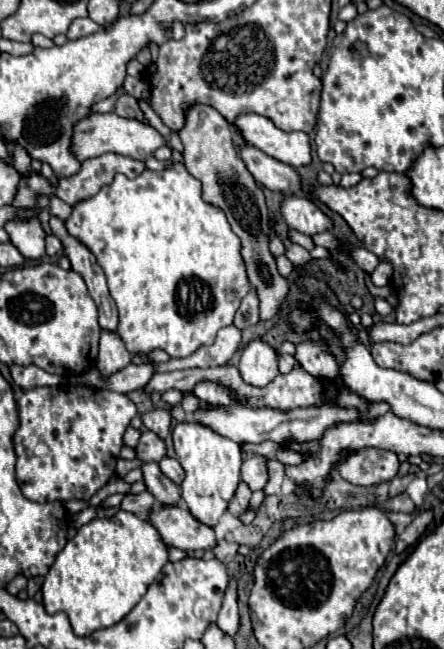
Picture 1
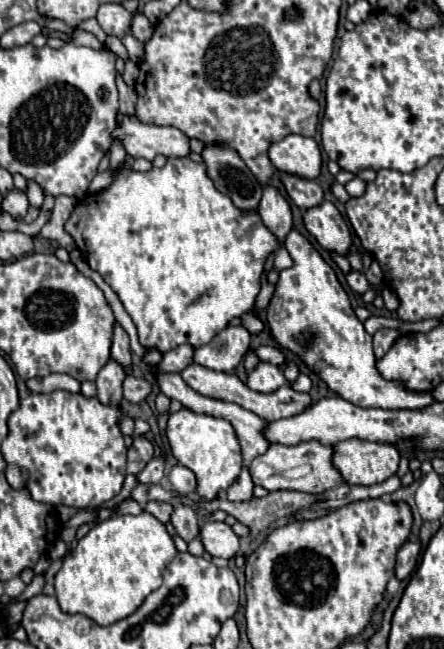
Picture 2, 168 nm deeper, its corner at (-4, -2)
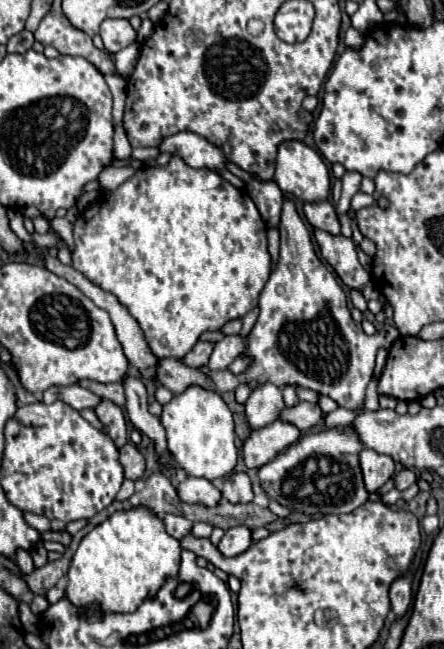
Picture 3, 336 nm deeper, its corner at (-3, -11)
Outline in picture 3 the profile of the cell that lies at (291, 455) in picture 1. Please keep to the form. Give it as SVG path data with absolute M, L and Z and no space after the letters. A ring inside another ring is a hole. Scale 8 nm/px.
M369 448L361 450L359 466L363 472L363 482L367 492L379 490L395 474L395 462L389 456L377 454L375 450Z

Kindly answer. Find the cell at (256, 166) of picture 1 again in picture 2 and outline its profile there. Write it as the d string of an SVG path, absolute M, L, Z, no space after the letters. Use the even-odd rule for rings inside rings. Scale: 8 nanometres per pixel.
M280 175L284 187L286 187L286 193L290 195L290 199L302 209L312 209L312 207L318 207L322 201L324 201L324 191L322 187L312 181L312 179L302 179L302 177L296 177L296 175Z

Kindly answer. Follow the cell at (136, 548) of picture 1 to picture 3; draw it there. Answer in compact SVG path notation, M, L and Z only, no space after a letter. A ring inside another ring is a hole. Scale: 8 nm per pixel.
M135 508L129 512L115 512L109 520L95 526L79 544L77 552L73 554L67 578L69 584L65 588L65 598L79 610L85 612L89 606L99 606L103 614L117 614L117 612L135 612L141 602L145 602L151 594L161 588L169 574L179 570L179 542L169 536L163 528L163 522L151 514L147 508Z

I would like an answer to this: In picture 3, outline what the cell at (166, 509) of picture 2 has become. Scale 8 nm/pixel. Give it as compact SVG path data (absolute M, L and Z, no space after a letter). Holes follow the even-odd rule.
M167 514L163 518L163 524L165 524L165 530L173 536L173 538L183 538L187 532L191 532L193 528L193 522L183 518L183 516L177 516L177 514Z

